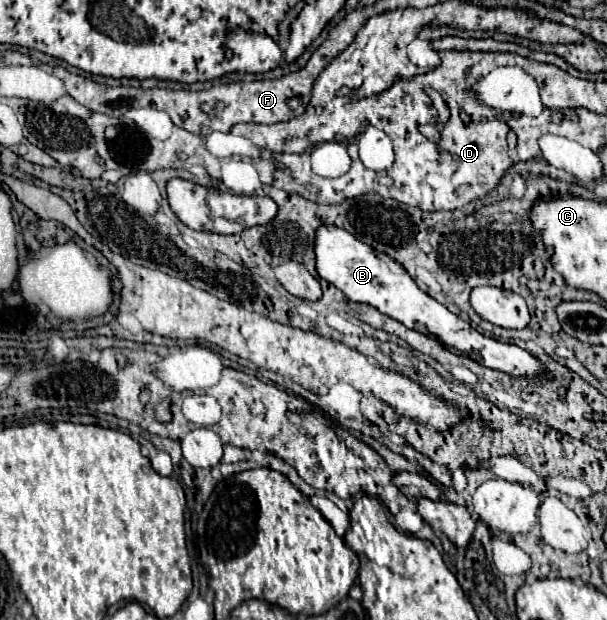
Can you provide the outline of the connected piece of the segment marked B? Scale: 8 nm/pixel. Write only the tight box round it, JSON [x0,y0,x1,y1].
[314,226,546,376]

